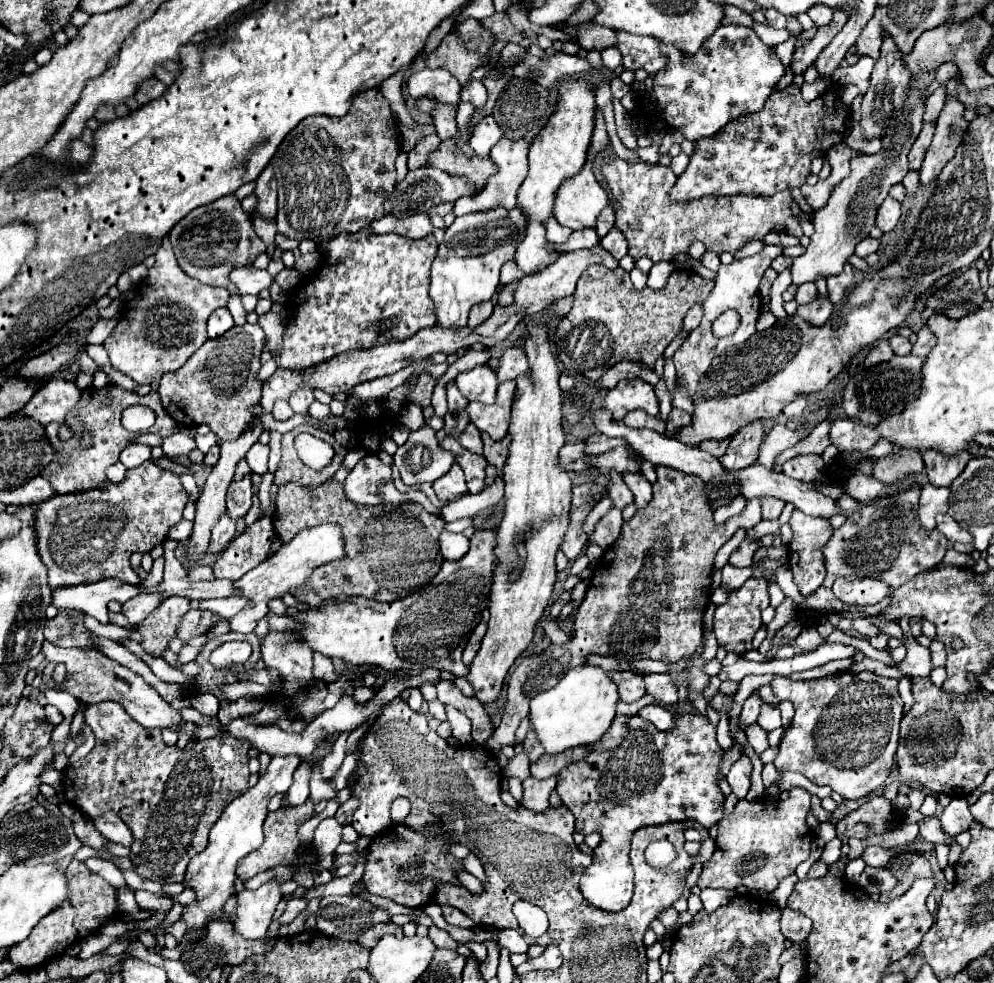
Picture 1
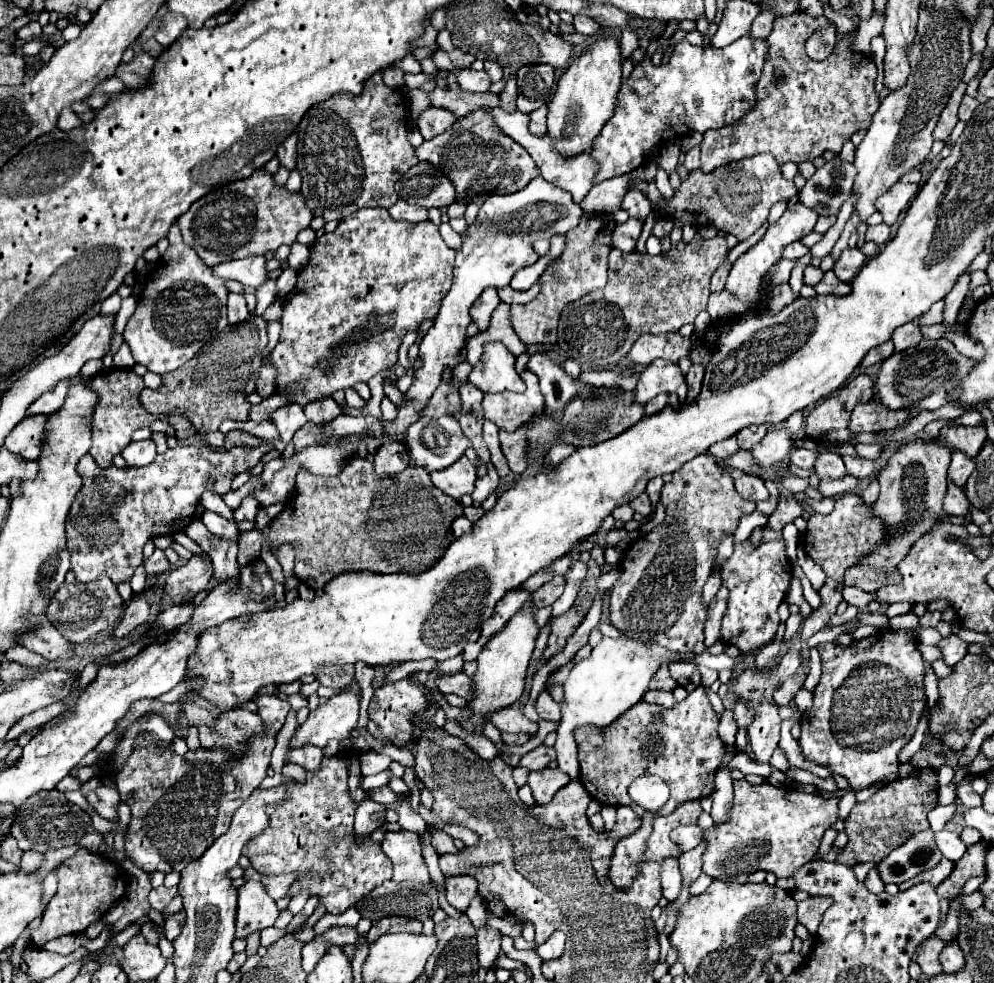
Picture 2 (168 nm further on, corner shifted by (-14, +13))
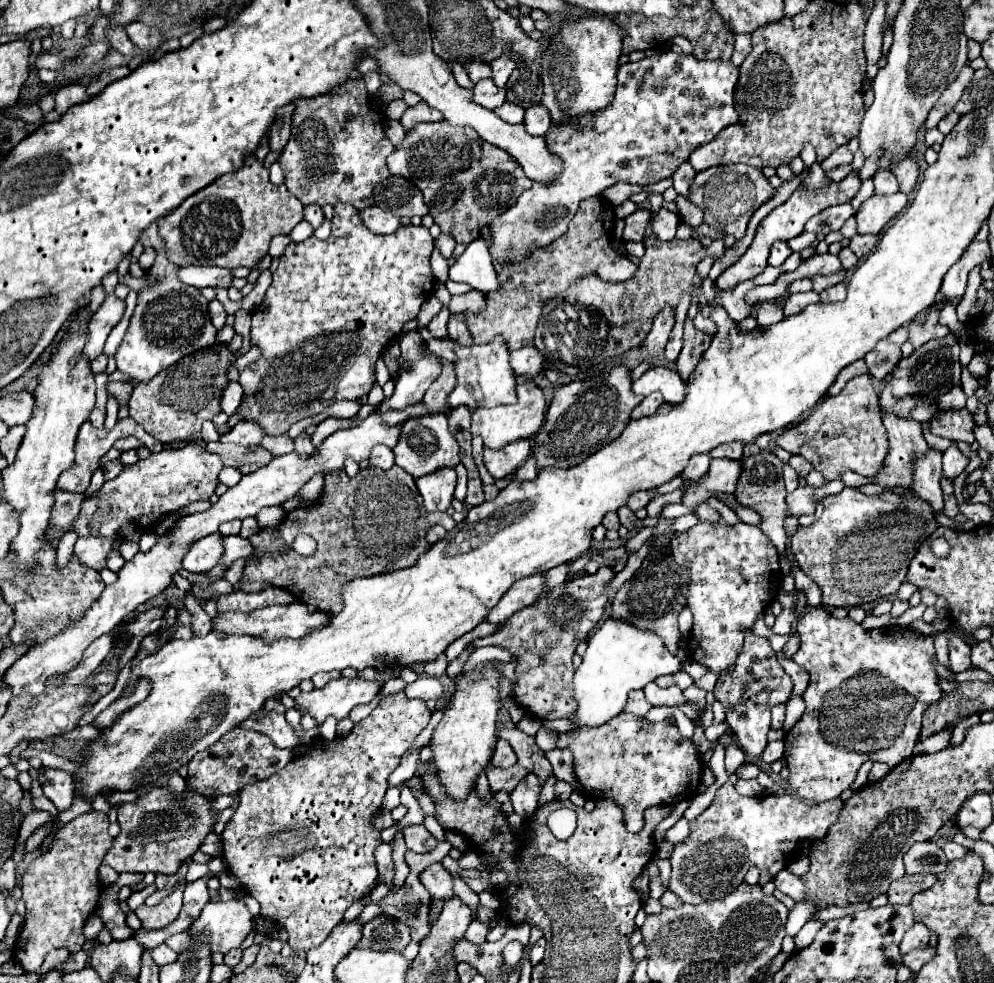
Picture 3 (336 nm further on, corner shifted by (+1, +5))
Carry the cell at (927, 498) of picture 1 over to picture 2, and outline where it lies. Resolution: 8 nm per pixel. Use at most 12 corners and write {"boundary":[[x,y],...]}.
{"boundary":[[953,451],[947,479],[963,489],[975,461]]}

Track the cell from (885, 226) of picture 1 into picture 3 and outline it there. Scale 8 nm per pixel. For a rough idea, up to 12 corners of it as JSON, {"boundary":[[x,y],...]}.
{"boundary":[[904,193],[870,197],[856,213],[858,235],[878,235],[908,203]]}

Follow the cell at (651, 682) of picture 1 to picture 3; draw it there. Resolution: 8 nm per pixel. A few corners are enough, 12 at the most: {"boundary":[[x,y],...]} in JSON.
{"boundary":[[686,671],[656,679],[660,687],[690,687],[694,681]]}

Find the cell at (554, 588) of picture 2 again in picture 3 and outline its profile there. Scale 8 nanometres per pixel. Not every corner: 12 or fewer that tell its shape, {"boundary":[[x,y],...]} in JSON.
{"boundary":[[568,563],[546,571],[546,595],[556,585],[564,583],[570,573]]}

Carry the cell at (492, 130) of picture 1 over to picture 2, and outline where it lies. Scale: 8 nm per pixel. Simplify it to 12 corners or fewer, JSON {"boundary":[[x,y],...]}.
{"boundary":[[515,75],[499,93],[499,109],[515,111],[517,81]]}

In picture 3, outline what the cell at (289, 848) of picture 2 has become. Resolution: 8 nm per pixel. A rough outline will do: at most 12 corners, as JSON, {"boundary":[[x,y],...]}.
{"boundary":[[430,709],[366,719],[240,791],[224,863],[320,945],[374,885],[390,773]]}

